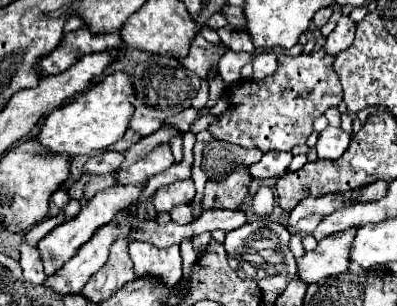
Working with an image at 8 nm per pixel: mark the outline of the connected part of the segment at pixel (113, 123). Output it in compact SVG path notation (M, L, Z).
M119 71L93 85L93 89L81 93L69 105L51 111L37 133L37 139L43 145L45 153L65 153L67 157L75 157L93 155L97 151L105 151L107 147L111 147L127 131L127 121L131 119L131 97L135 97L133 93L135 91L131 89L131 79Z

